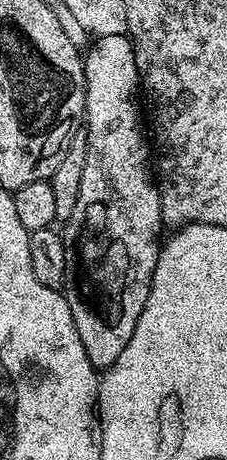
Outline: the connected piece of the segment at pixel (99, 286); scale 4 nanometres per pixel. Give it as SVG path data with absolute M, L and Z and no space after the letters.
M107 34L98 36L92 41L89 53L84 53L85 62L85 119L83 130L87 134L87 158L83 166L83 182L79 186L79 202L75 202L75 210L71 210L71 218L64 221L63 235L65 247L69 254L71 271L67 276L67 299L71 306L71 314L75 318L75 330L79 330L79 338L83 341L83 350L87 350L87 358L91 358L93 367L104 370L123 354L127 342L131 342L131 334L135 330L135 322L139 322L139 314L143 314L143 306L147 306L149 291L153 285L153 275L157 272L157 259L163 247L163 221L161 219L161 194L155 183L155 172L151 167L151 148L147 143L147 136L141 133L141 116L137 113L137 96L139 100L139 77L137 75L137 63L135 62L135 50L133 41L128 35Z

